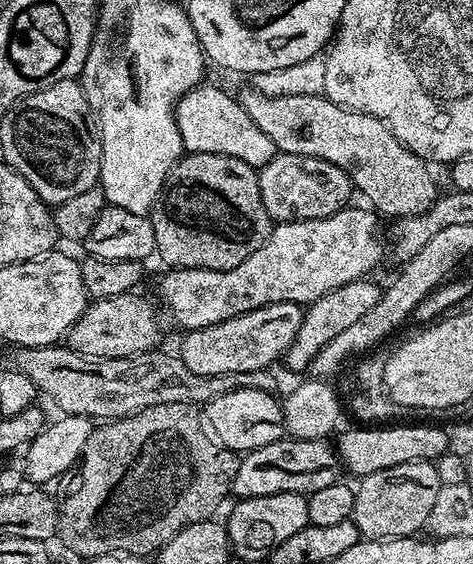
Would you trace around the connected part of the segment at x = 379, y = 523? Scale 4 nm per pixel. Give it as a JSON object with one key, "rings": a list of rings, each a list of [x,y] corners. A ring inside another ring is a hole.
{"rings":[[[433,461],[396,464],[396,468],[363,474],[359,482],[362,483],[357,483],[354,491],[352,521],[366,540],[415,537],[425,527],[428,516],[432,516],[436,496],[440,496],[443,487]]]}

